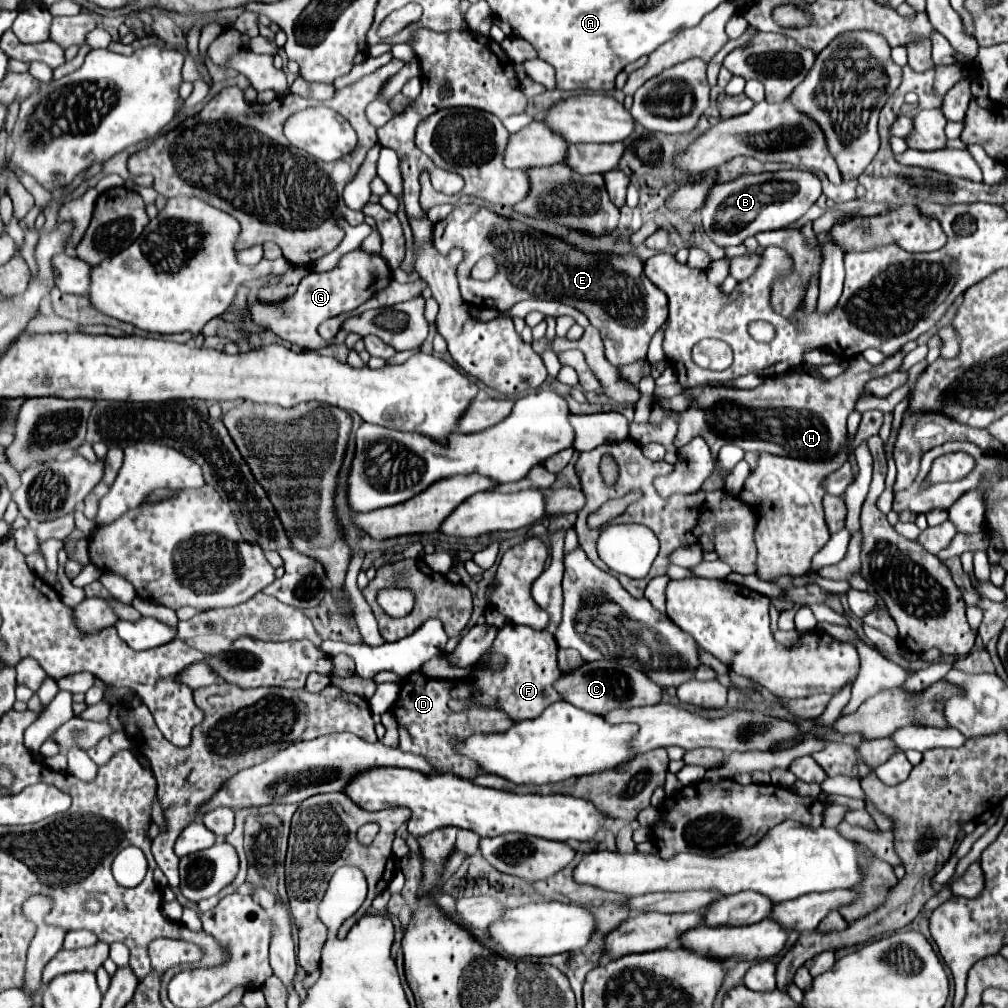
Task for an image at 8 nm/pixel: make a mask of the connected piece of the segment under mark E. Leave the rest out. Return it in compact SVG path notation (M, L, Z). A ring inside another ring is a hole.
M475 203L457 205L449 217L435 223L433 245L437 247L437 251L441 255L447 255L447 249L453 249L453 247L459 247L465 251L465 259L457 267L457 279L459 279L461 297L469 305L473 305L477 309L491 307L497 311L507 311L515 303L525 301L525 299L567 303L567 305L579 309L581 313L585 313L587 319L591 321L591 325L599 329L601 339L605 343L605 357L615 367L645 359L651 337L667 321L667 295L647 279L647 275L643 273L643 261L639 259L637 253L625 253L625 255L583 253L581 249L565 243L563 239L535 231L533 227L529 227L529 231L525 233L525 231L521 231L519 219L503 217L489 207L481 207ZM485 255L491 255L493 259L497 259L497 275L489 281L477 281L471 277L471 269Z

